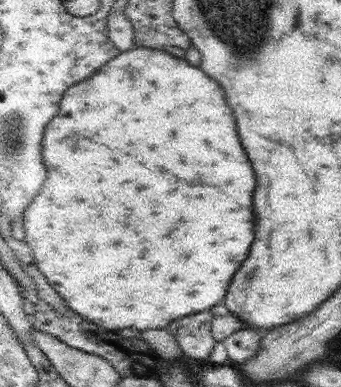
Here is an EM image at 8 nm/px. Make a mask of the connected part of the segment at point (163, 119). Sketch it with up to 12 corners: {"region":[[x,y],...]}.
{"region":[[122,51],[67,93],[34,262],[105,330],[225,302],[257,173],[225,89]]}

